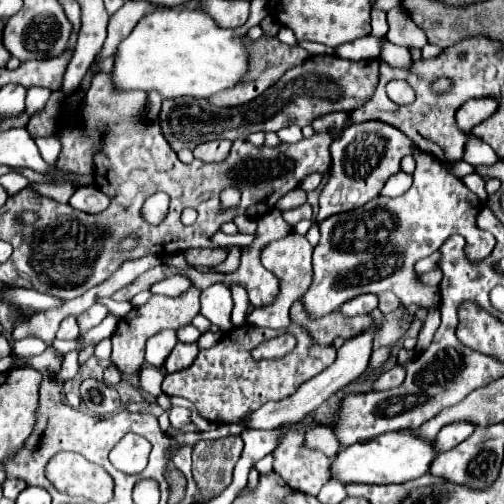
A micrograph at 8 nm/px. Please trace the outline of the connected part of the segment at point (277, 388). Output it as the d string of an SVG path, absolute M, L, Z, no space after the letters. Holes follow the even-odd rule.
M291 323L287 329L263 329L263 327L253 327L253 325L241 325L235 327L233 331L225 333L221 341L211 347L199 351L195 363L183 371L165 375L163 379L163 393L165 395L179 395L189 399L199 415L211 423L235 423L237 419L253 413L267 401L281 401L295 393L295 389L321 373L327 365L335 361L337 349L335 347L317 347L311 343L311 337L295 323ZM279 335L293 335L297 339L297 345L293 351L283 355L281 359L263 359L255 361L251 357L251 349L257 347L263 341L275 339Z

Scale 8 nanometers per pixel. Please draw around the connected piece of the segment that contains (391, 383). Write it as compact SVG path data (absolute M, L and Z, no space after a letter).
M393 367L389 371L383 371L375 381L373 381L373 391L383 391L383 389L391 389L403 383L405 377L405 369L403 367Z

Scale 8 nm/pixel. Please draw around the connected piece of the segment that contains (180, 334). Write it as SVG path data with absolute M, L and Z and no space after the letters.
M185 325L185 327L181 327L179 331L177 331L177 339L181 341L181 343L195 343L197 339L199 339L199 331L193 327L193 325Z

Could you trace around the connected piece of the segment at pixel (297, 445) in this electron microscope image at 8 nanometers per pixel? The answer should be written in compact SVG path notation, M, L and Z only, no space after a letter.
M311 421L301 429L293 429L293 425L283 425L279 439L277 439L277 447L271 453L273 455L273 471L277 475L281 475L285 479L285 483L293 489L293 491L301 491L301 493L309 493L309 495L317 495L319 489L327 483L329 477L330 460L326 457L325 453L311 449L305 445L305 435L307 431L319 427L321 421Z

